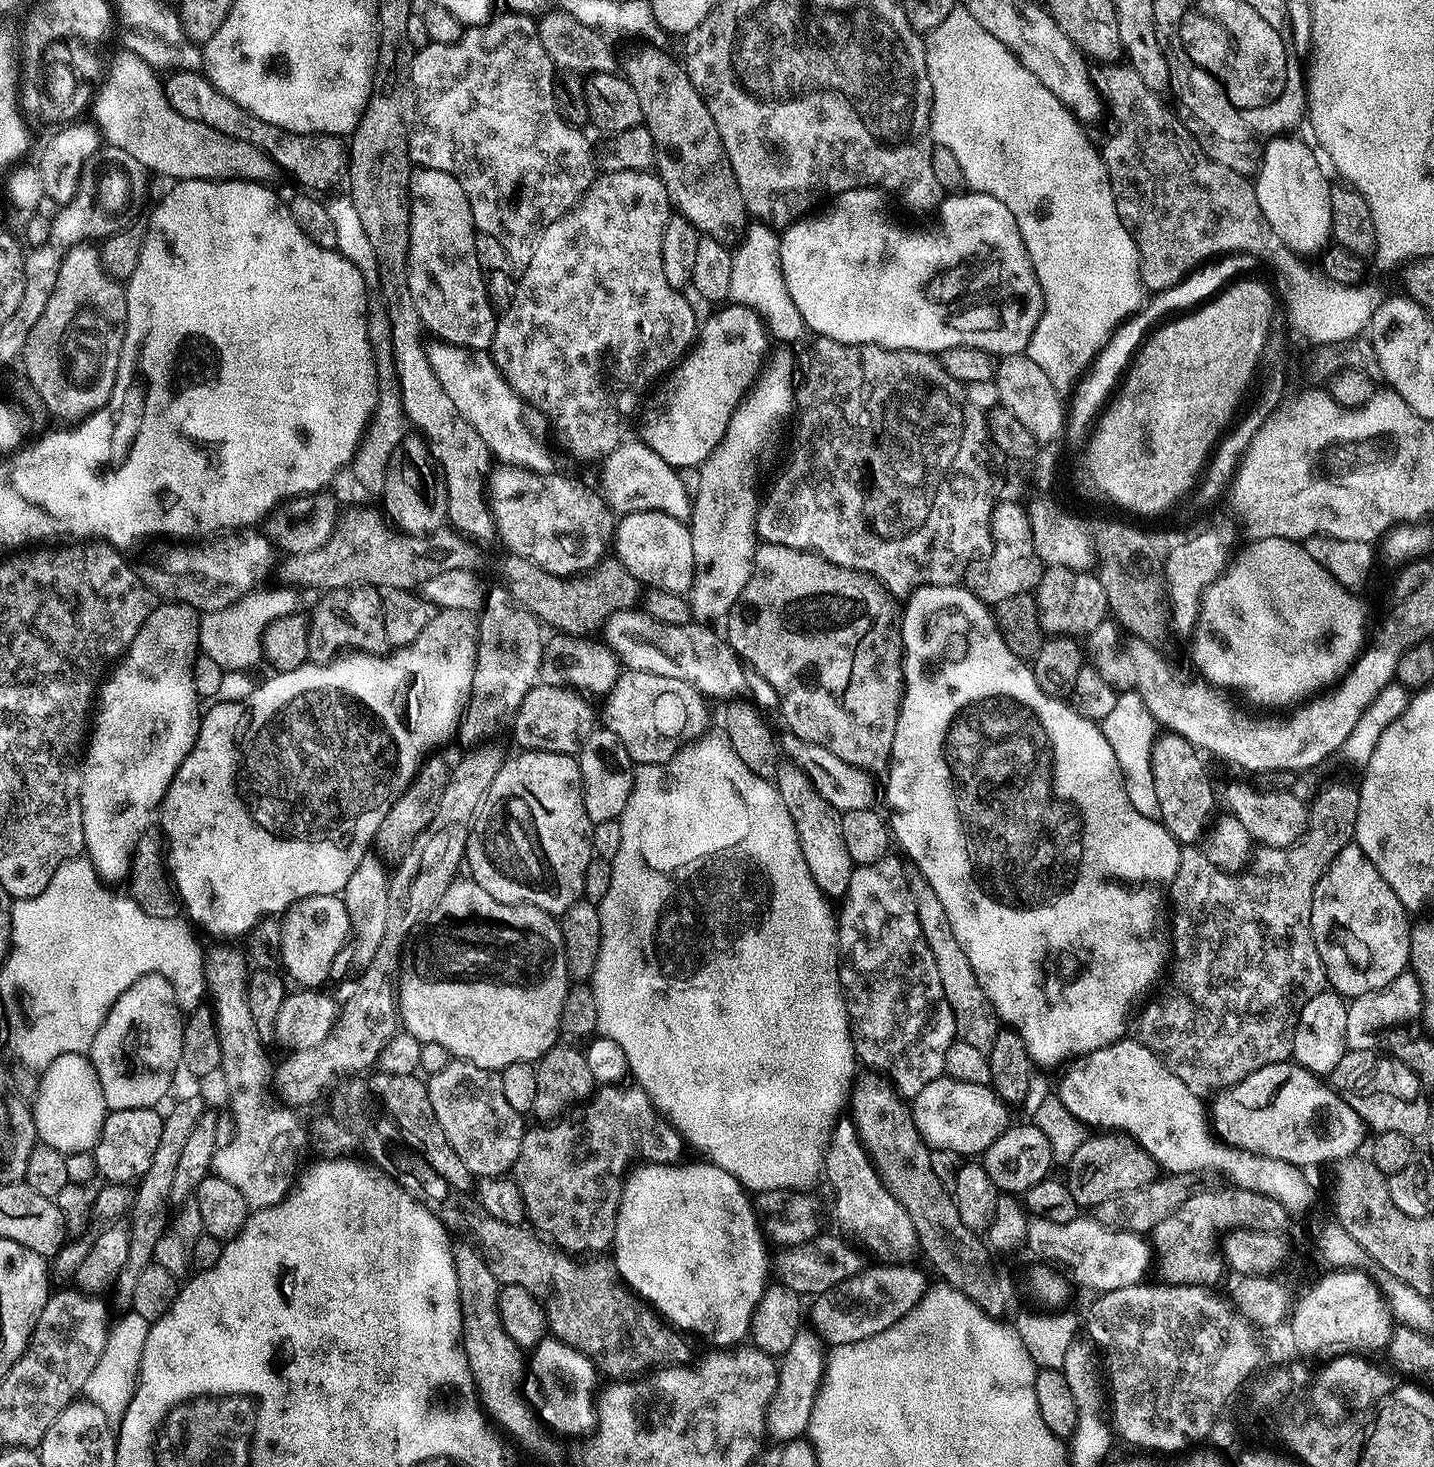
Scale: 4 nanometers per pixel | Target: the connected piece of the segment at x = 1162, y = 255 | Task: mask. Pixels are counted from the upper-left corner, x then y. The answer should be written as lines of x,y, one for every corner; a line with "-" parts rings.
1108,62
1101,68
1104,69
1097,76
1095,73
1094,87
1102,97
1103,103
1108,103
1108,112
1112,115
1113,122
1116,123
1116,129
1113,130
1112,137
1105,142
1104,148
1102,147
1102,161
1104,169
1108,171
1108,182
1112,187
1112,194
1116,209
1120,215
1120,221
1128,227
1128,231
1132,233
1132,240
1136,244
1138,258
1140,259
1140,282
1145,289
1152,294
1166,291
1167,288
1174,287
1189,273
1200,268
1205,262
1222,257
1225,254
1240,252
1263,253
1264,239
1269,239
1270,232
1264,223
1262,206
1258,206
1253,181
1247,175
1230,170
1230,166
1222,166
1218,162
1211,160
1200,148
1200,143
1192,137
1190,130
1186,130
1186,126
1180,121
1179,115
1169,105
1168,109
1160,101
1163,100
1161,93
1150,90
1150,86
1146,86
1146,82
1142,82
1142,78
1138,78
1138,74
1127,63

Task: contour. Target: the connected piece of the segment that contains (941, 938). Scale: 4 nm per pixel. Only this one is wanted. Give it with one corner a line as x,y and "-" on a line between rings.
920,878
917,881
912,884
912,896
916,899
922,938
926,938
926,946
930,946
930,954
934,954
934,962
938,966
938,978
942,981
946,1002
954,1014
957,1037
969,1046
975,1046
976,1049
988,1053
994,1046
994,1038
998,1031
997,1014
992,1009
992,1003
988,1001
986,994
982,994
982,986
978,986
978,978
974,978
974,966
970,966
970,958
966,958
958,938
954,938
954,930
946,918
946,910
942,902
938,902
938,894
934,894
927,880

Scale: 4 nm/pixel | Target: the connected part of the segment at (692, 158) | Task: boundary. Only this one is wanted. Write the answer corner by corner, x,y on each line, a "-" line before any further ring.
642,52
629,58
626,79
634,86
634,94
638,94
638,103
642,106
644,119
643,127
648,128
650,138
654,138
656,147
654,168
666,186
669,205
679,215
685,216
701,234
725,242
735,241
746,224
742,190
732,173
714,118
710,118
710,112
706,110
703,98
698,94
698,90
694,90
683,67
677,61
675,64
662,52

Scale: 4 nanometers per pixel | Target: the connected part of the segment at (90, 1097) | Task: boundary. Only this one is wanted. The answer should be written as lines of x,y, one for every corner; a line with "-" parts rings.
62,1054
40,1076
39,1093
32,1102
37,1139
64,1155
93,1151
109,1113
102,1084
91,1059
80,1054

